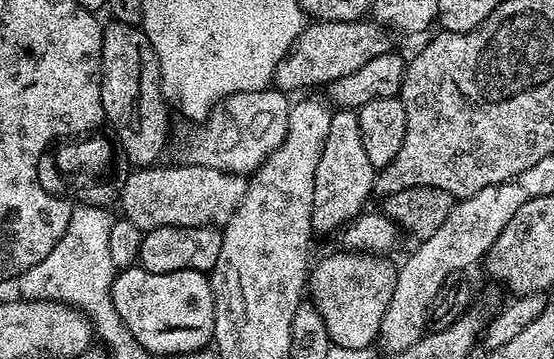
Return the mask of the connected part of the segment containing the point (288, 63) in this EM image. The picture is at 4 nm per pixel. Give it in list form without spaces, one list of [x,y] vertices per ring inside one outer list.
[[[373,18],[326,20],[314,25],[314,28],[313,25],[306,27],[277,69],[276,87],[286,94],[293,94],[296,88],[313,88],[316,84],[327,83],[328,80],[329,83],[335,82],[338,77],[367,66],[371,58],[379,58],[391,48],[390,29]]]

